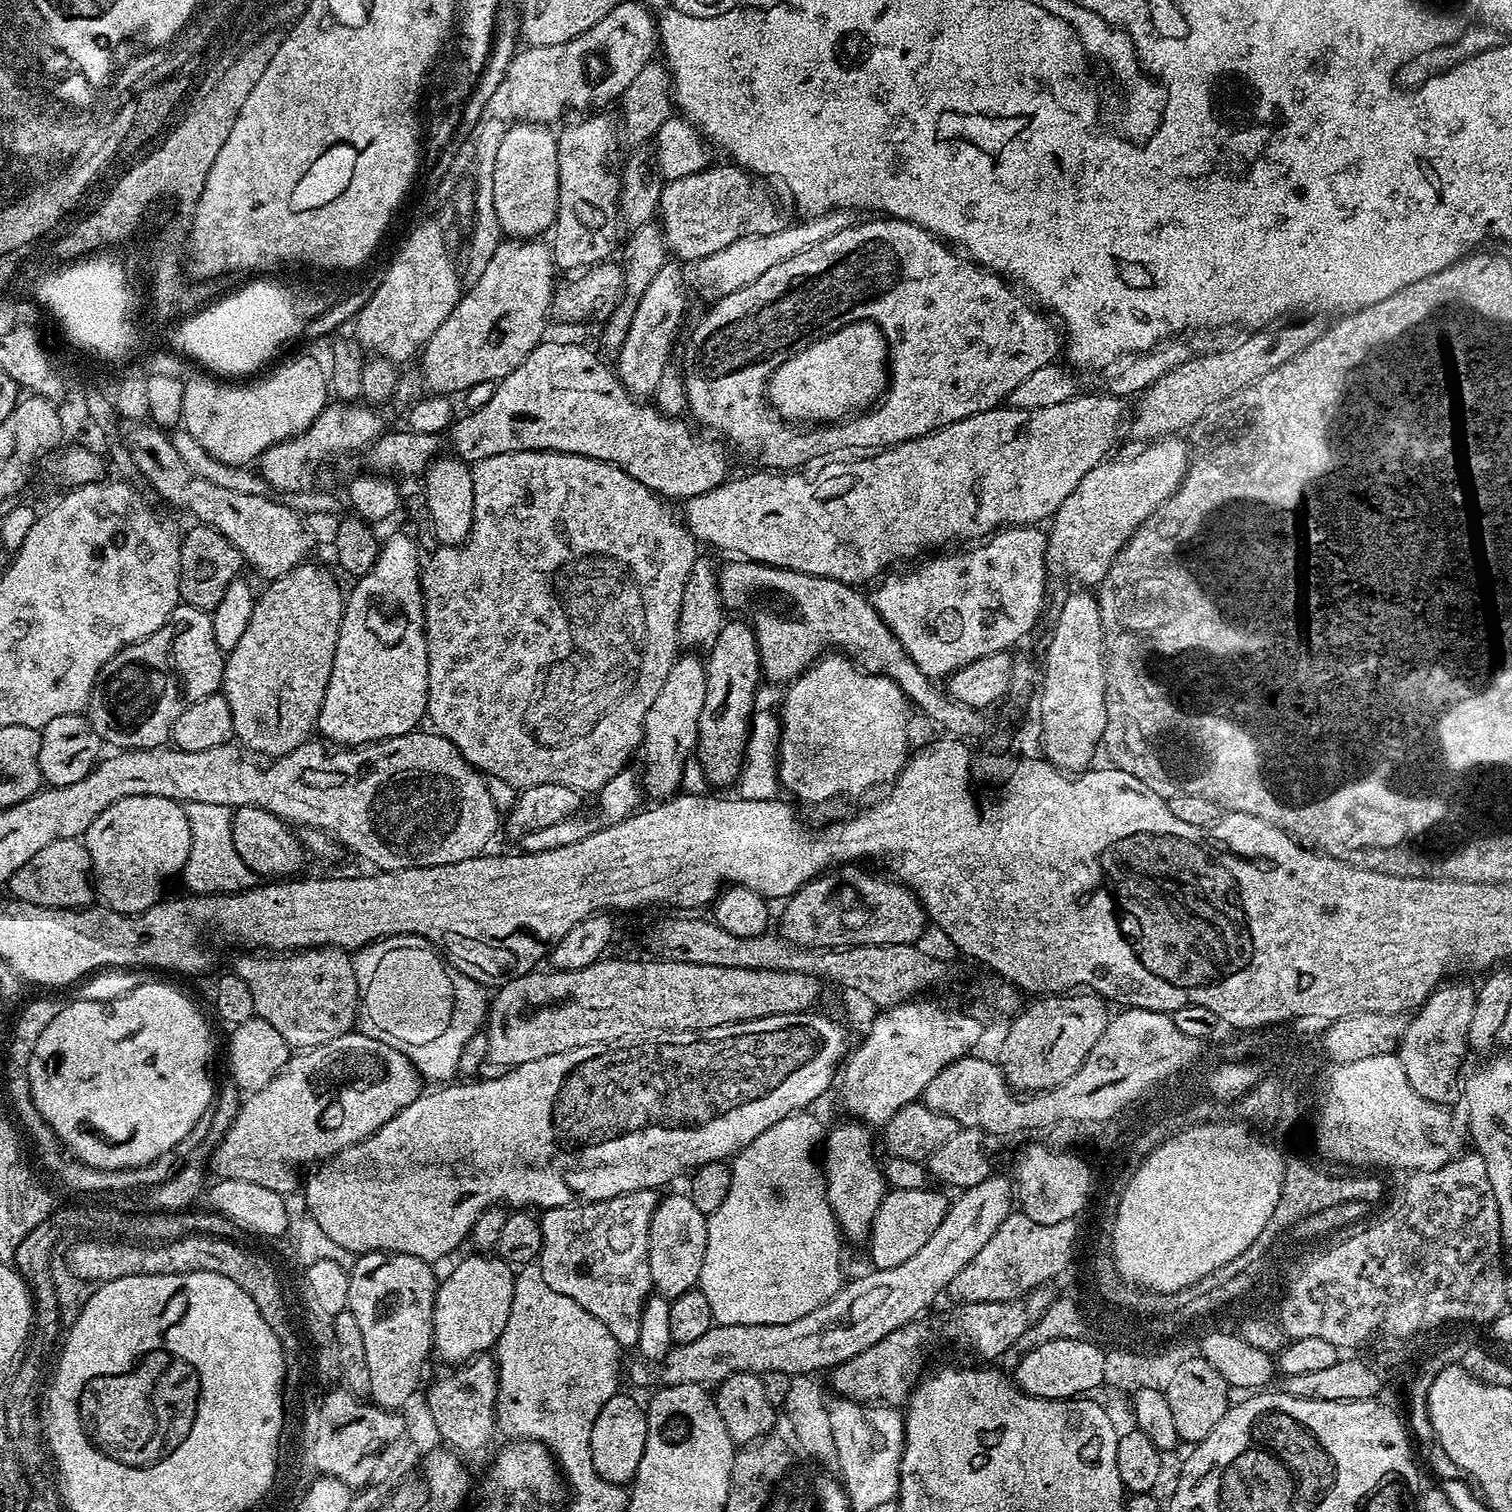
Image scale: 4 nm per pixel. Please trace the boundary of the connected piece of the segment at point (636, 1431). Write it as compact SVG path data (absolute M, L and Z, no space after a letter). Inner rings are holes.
M617 1394L611 1396L598 1410L598 1418L594 1418L594 1430L590 1430L590 1458L594 1458L594 1470L611 1484L627 1485L636 1477L638 1462L642 1462L642 1450L646 1450L646 1434L648 1433L648 1413L643 1403L639 1404L632 1396Z

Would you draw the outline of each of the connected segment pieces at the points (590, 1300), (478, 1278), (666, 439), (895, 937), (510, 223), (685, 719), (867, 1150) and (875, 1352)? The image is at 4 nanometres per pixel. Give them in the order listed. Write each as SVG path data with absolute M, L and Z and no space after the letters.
M655 1188L627 1192L614 1198L587 1201L566 1207L545 1209L539 1217L542 1230L542 1250L538 1263L542 1278L550 1290L564 1294L582 1306L588 1314L606 1326L622 1348L636 1347L644 1304L653 1291L648 1261L650 1218L660 1205L661 1193Z
M471 1254L461 1264L452 1268L448 1277L439 1281L434 1302L434 1334L432 1335L432 1350L435 1359L440 1359L444 1366L459 1366L465 1364L477 1354L487 1353L495 1349L502 1330L506 1330L506 1318L510 1318L510 1302L514 1302L513 1265L507 1264L492 1254Z
M548 338L524 359L518 370L506 374L506 378L496 384L493 397L486 406L465 411L453 420L446 437L452 443L451 455L469 466L482 458L518 451L578 454L617 464L627 476L642 482L642 486L657 496L673 496L680 502L686 502L714 490L730 476L727 454L718 445L699 440L691 427L693 425L687 419L663 416L651 403L637 402L622 386L615 371L609 365L607 368L590 349Z
M853 862L837 867L835 870L829 870L808 884L802 885L800 889L792 896L787 897L786 903L783 905L784 913L780 916L779 935L785 940L789 940L792 944L798 945L800 948L853 948L854 946L862 946L863 944L916 944L919 936L924 932L924 924L926 925L926 913L920 900L912 893L910 889L901 884L899 880L891 875L883 874L879 876L876 872L871 872L871 867L861 866L859 863Z
M516 122L508 127L506 134L502 138L502 146L498 146L498 158L494 158L494 210L498 214L498 222L500 223L501 233L505 237L514 239L514 240L531 240L533 238L543 237L543 232L547 233L549 229L553 227L556 223L556 211L558 210L558 150L556 149L556 136L553 134L552 130L549 127L546 127L542 124L529 124L527 122Z
M696 654L677 655L676 661L670 666L670 674L666 674L666 682L662 682L662 690L658 690L658 698L654 698L650 710L646 710L644 719L644 737L640 740L638 760L644 763L644 769L639 769L638 779L645 797L653 796L656 802L667 800L681 791L680 779L684 776L684 763L696 750L698 734L698 718L702 718L702 706L706 703L706 670L704 660Z
M859 1122L847 1123L827 1129L822 1141L822 1171L828 1191L828 1205L843 1239L864 1242L872 1229L874 1214L878 1214L878 1206L886 1191L886 1181L883 1167L878 1160L876 1164L876 1156L872 1153L872 1136L868 1133L871 1131Z
M913 1322L886 1334L882 1342L854 1354L846 1362L831 1369L832 1388L837 1397L856 1400L860 1404L873 1402L885 1406L900 1406L907 1401L911 1391L921 1379L924 1368L924 1339L928 1336L920 1322Z

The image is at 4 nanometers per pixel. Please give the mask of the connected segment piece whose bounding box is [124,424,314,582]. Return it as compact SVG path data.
M138 424L131 428L134 429L124 436L126 446L153 492L155 490L176 508L189 509L199 523L218 530L240 552L241 559L265 580L274 581L307 561L314 541L305 521L290 507L258 494L228 488L208 478L200 482L163 429L152 424Z

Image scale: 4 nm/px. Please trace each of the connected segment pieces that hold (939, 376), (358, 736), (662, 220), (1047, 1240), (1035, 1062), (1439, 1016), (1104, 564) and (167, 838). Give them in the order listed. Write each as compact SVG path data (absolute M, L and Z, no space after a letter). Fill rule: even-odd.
M872 218L869 220L872 221L866 224L853 223L851 228L840 230L838 234L832 234L830 238L818 242L818 246L810 246L810 250L802 250L802 254L794 254L794 258L786 258L786 262L778 262L778 266L766 270L766 274L762 274L762 278L754 278L754 282L750 282L750 286L742 286L742 290L734 290L734 294L719 297L713 303L716 305L693 326L692 333L689 334L688 341L684 344L682 375L688 395L688 412L691 419L697 425L700 423L702 427L709 428L712 432L721 432L742 455L756 456L757 462L760 463L757 465L761 469L791 474L797 470L807 469L807 464L861 460L875 453L883 452L885 448L893 448L899 444L928 436L930 433L938 431L939 428L950 426L962 418L970 418L979 412L1001 407L1007 401L1010 390L1014 390L1014 386L1018 386L1018 382L1030 378L1030 374L1034 374L1034 370L1042 370L1042 366L1053 363L1059 357L1056 356L1059 352L1061 355L1061 329L1043 311L1037 310L1035 307L1032 309L1012 289L1015 287L1005 277L995 272L989 272L986 268L981 268L975 260L961 254L955 247L949 246L940 237L927 232L925 228L911 224L909 220L891 218ZM860 321L876 324L888 344L890 379L887 391L884 392L882 399L875 407L865 411L859 418L848 418L843 422L821 423L819 426L793 426L773 415L766 400L756 400L756 384L760 384L760 376L766 376L770 379L774 372L791 356L798 354L806 347L810 347L816 340L834 334L835 331L846 327L847 324Z
M364 600L360 604L344 601L344 613L334 650L334 666L326 686L326 698L316 719L315 731L336 746L359 746L417 731L428 711L428 647L424 637L424 600Z
M713 165L693 175L667 181L661 192L658 220L669 253L693 264L731 243L757 234L780 232L782 216L773 198L751 173L739 165Z
M1019 1210L1009 1212L1002 1226L994 1230L990 1242L974 1254L974 1258L947 1286L947 1295L952 1295L956 1302L977 1304L978 1302L1002 1302L1003 1300L1018 1300L1020 1297L1033 1292L1035 1288L1047 1285L1072 1260L1072 1247L1076 1244L1076 1227L1073 1221L1054 1222L1054 1226L1046 1226L1038 1222L1030 1222L1026 1214Z
M1048 994L1033 1000L1036 1001L1028 1009L1025 1007L1011 1017L1012 1025L1005 1030L1000 1040L1000 1049L994 1055L995 1063L1004 1072L1005 1083L1017 1094L1044 1092L1066 1082L1070 1074L1079 1070L1090 1050L1094 1050L1094 1042L1102 1038L1110 1019L1109 1005L1095 994Z
M1456 980L1445 982L1436 991L1429 994L1427 1000L1415 1009L1414 1015L1409 1019L1406 1030L1400 1039L1398 1055L1402 1062L1402 1070L1406 1070L1406 1078L1410 1078L1410 1086L1422 1098L1426 1098L1435 1104L1452 1106L1462 1096L1462 1072L1460 1067L1464 1064L1464 1055L1469 1055L1468 1031L1470 1030L1470 1018L1474 1014L1474 1002L1476 1001L1476 988L1473 985L1463 984Z
M1179 435L1165 436L1162 440L1154 440L1143 445L1141 452L1133 454L1129 460L1112 460L1094 466L1078 486L1074 486L1074 494L1058 506L1055 516L1050 521L1052 532L1048 538L1048 566L1053 577L1065 572L1072 580L1077 580L1080 586L1098 586L1106 578L1110 566L1124 545L1159 508L1168 501L1180 488L1184 475L1188 472L1190 448L1180 441Z
M131 796L114 802L84 833L82 842L87 845L92 859L94 888L105 905L127 916L136 916L150 906L160 903L164 883L171 876L179 877L190 858L190 822L186 822L184 804L170 798L157 796Z

